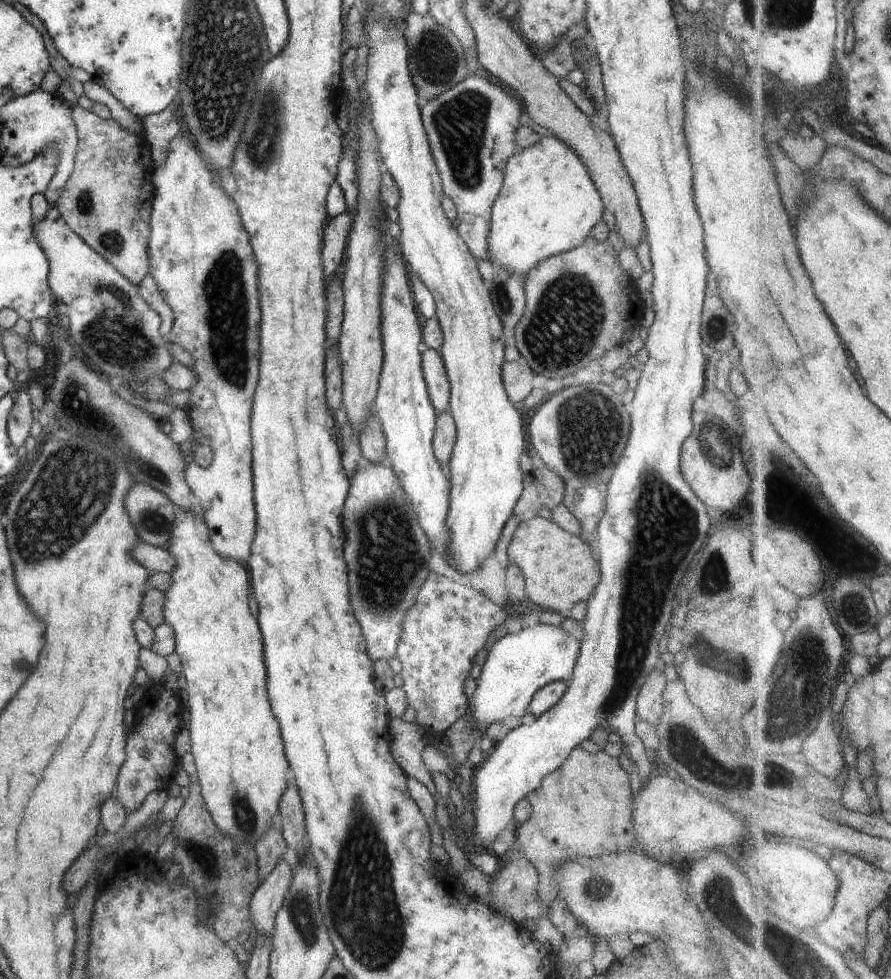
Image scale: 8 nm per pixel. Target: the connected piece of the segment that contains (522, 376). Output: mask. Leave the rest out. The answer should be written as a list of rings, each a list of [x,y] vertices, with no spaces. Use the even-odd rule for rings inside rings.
[[[522,361],[504,362],[502,383],[510,402],[517,407],[532,394],[532,370]]]

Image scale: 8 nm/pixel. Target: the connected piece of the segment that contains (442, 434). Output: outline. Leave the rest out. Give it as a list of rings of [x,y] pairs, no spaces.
[[[447,411],[444,414],[437,414],[435,423],[435,434],[433,448],[440,466],[444,471],[449,471],[449,461],[456,443],[457,429],[452,414]]]

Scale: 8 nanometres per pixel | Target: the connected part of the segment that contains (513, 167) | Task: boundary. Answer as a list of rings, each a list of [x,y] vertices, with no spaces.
[[[550,135],[537,144],[519,149],[504,168],[504,184],[492,206],[488,256],[497,266],[523,278],[550,256],[582,246],[590,230],[607,211],[576,150]]]

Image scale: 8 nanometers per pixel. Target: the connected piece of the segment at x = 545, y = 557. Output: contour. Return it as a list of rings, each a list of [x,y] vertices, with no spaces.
[[[539,515],[518,525],[512,542],[508,546],[508,561],[516,564],[524,576],[528,603],[539,606],[543,610],[548,609],[563,614],[568,613],[575,604],[584,600],[588,601],[601,578],[600,566],[598,566],[594,548],[591,548],[582,538],[570,535],[561,530],[560,526],[553,521],[550,522]]]

